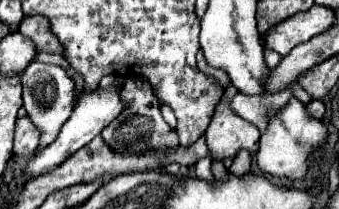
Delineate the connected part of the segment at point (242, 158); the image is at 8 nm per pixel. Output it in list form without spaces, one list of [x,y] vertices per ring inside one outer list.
[[[246,151],[236,153],[230,171],[232,171],[234,175],[244,175],[244,173],[248,173],[248,171],[250,171],[250,155],[248,155]]]

